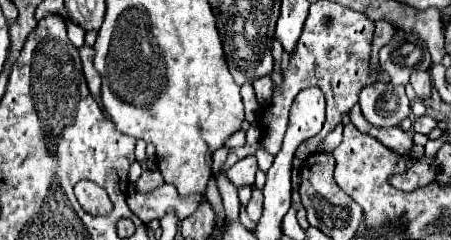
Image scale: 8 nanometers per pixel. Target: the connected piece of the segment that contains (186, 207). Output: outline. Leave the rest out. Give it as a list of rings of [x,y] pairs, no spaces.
[[[167,183],[147,194],[129,192],[127,204],[131,211],[146,224],[154,219],[161,220],[169,209],[175,211],[180,221],[189,217],[197,209],[193,201],[185,201],[185,197],[181,197],[176,188]]]

